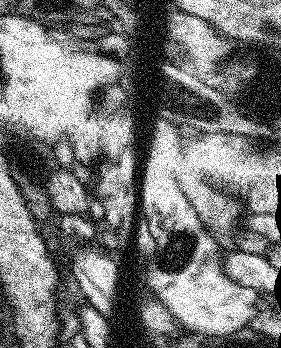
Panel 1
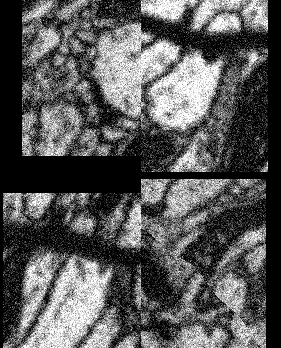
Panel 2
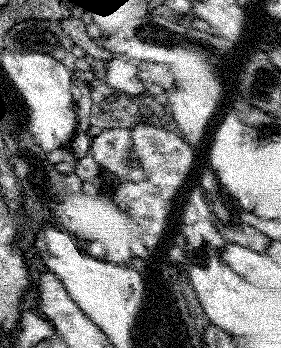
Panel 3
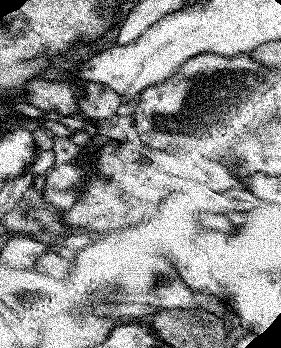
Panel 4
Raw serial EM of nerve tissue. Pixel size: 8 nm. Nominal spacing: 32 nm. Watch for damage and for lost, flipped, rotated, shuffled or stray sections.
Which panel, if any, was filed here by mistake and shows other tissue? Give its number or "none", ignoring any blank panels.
none

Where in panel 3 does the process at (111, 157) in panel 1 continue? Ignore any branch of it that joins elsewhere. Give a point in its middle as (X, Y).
(111, 149)

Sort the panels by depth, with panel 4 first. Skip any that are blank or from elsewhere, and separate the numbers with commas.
4, 3, 2, 1

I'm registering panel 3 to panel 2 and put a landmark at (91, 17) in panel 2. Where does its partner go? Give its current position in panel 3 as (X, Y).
(72, 54)

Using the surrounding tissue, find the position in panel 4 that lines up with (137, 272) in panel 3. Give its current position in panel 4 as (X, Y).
(132, 94)

